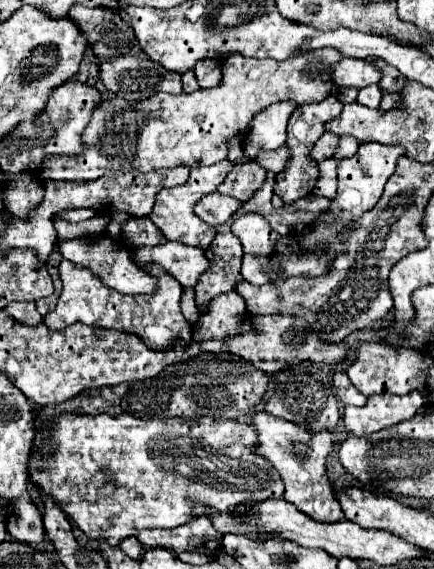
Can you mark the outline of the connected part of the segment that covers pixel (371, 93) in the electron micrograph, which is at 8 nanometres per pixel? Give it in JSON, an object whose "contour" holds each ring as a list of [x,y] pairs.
{"contour":[[[371,85],[371,87],[363,87],[363,89],[359,89],[357,103],[365,105],[365,107],[379,107],[379,103],[381,103],[381,89],[379,89],[377,85]]]}

